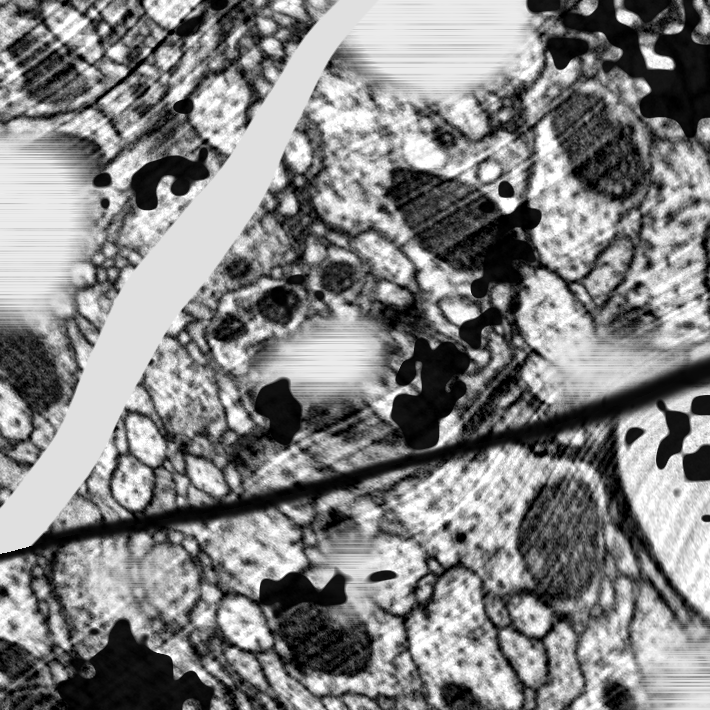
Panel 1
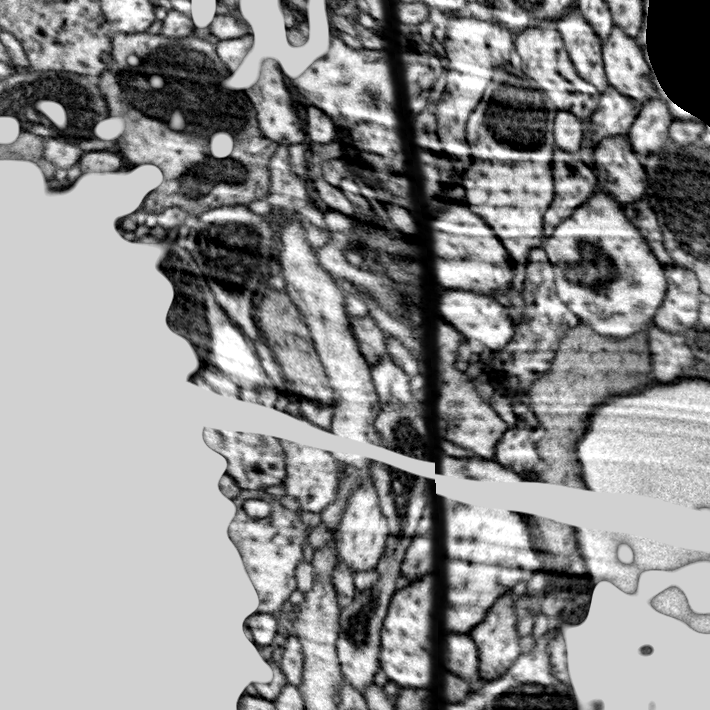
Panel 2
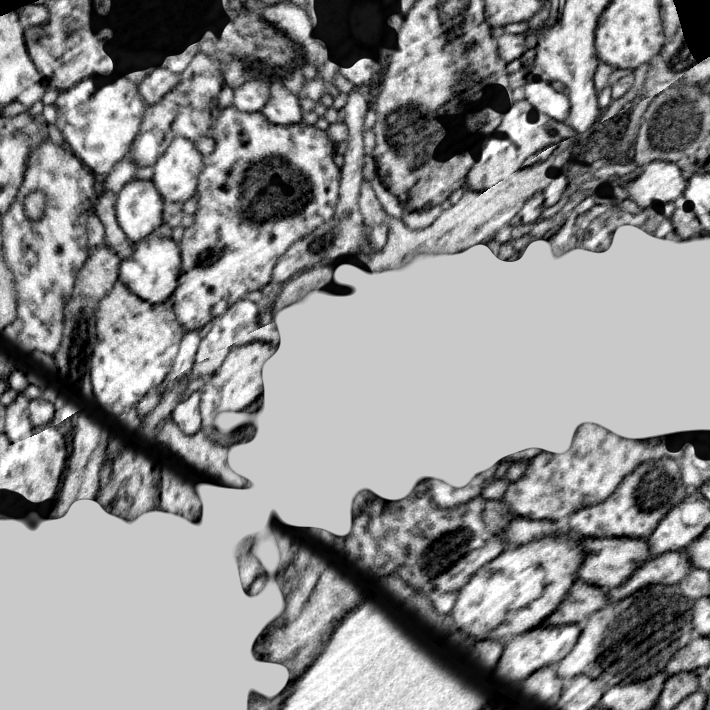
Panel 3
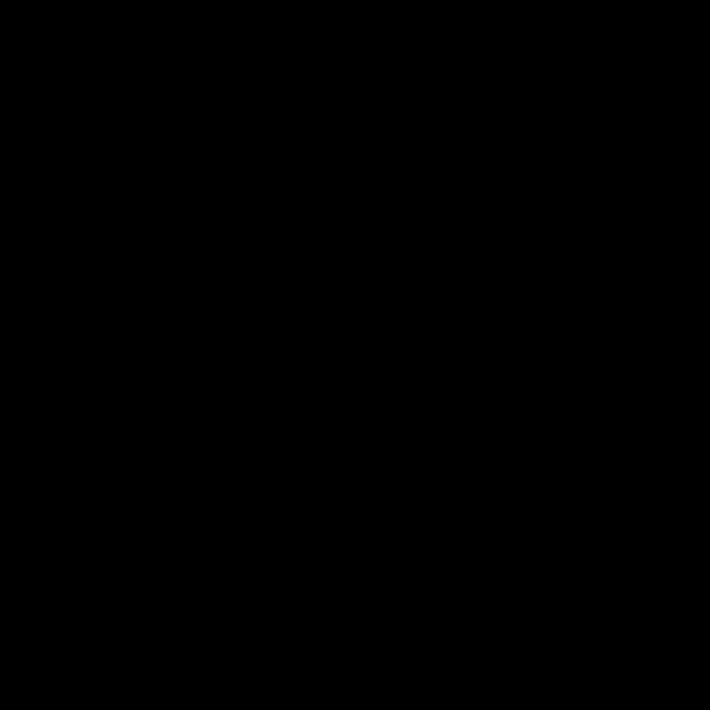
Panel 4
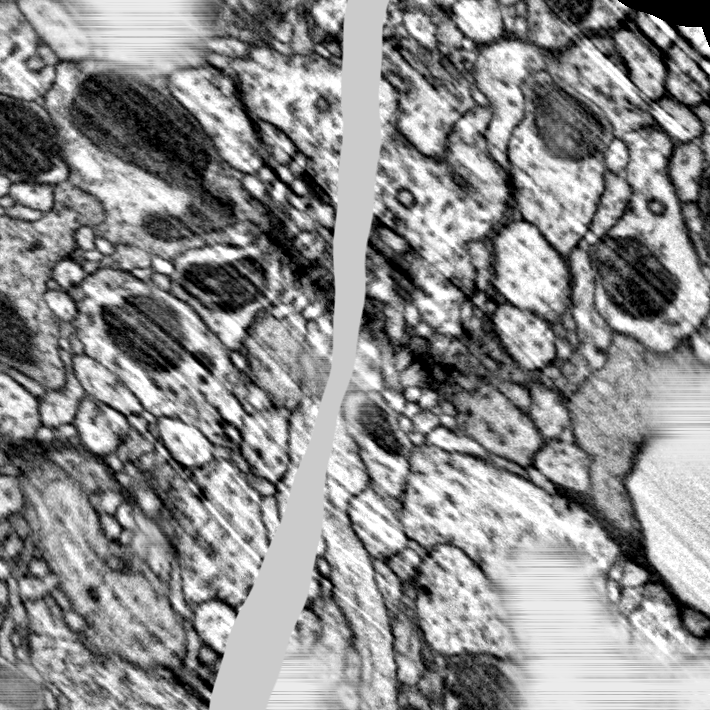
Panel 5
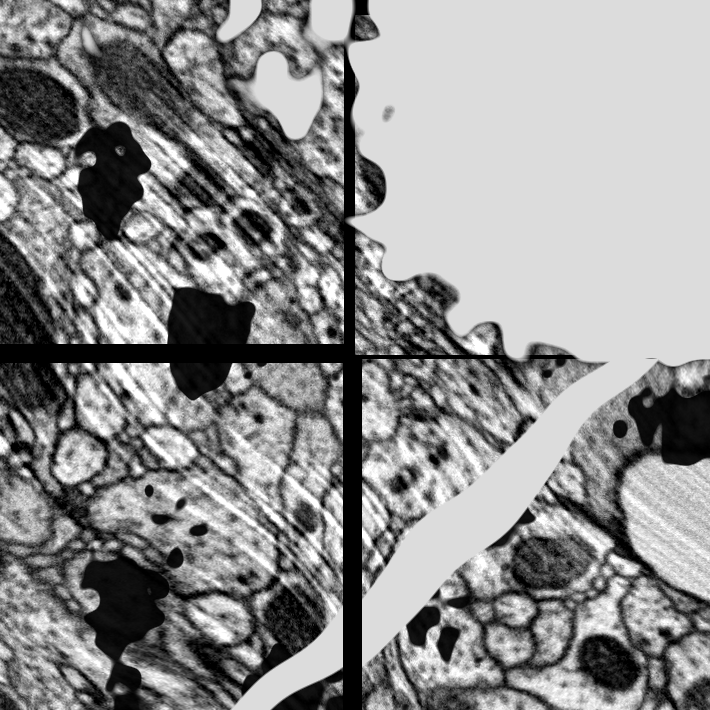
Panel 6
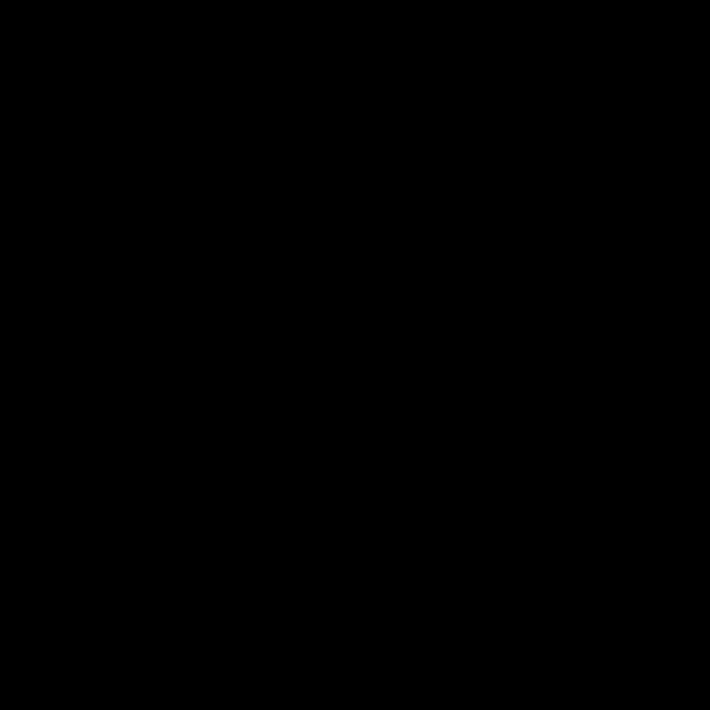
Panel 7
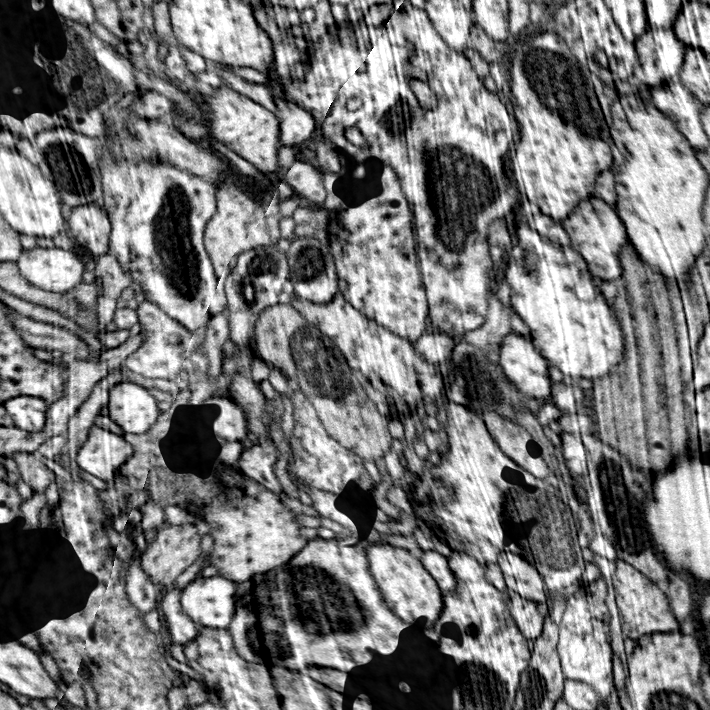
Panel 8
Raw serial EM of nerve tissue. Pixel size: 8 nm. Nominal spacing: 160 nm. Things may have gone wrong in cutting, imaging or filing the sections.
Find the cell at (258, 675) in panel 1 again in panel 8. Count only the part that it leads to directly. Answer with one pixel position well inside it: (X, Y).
(182, 630)

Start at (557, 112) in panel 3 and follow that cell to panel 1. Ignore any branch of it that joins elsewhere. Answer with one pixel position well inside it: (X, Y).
(385, 173)

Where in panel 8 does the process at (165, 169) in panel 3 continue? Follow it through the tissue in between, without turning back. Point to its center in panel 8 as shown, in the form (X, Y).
(131, 405)

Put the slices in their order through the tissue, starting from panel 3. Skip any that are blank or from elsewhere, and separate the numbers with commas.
3, 2, 5, 6, 1, 8

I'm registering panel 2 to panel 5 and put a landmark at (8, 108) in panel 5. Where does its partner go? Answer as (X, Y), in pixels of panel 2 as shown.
(77, 82)

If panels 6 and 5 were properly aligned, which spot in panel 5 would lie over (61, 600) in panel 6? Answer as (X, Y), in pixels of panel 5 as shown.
(106, 617)

